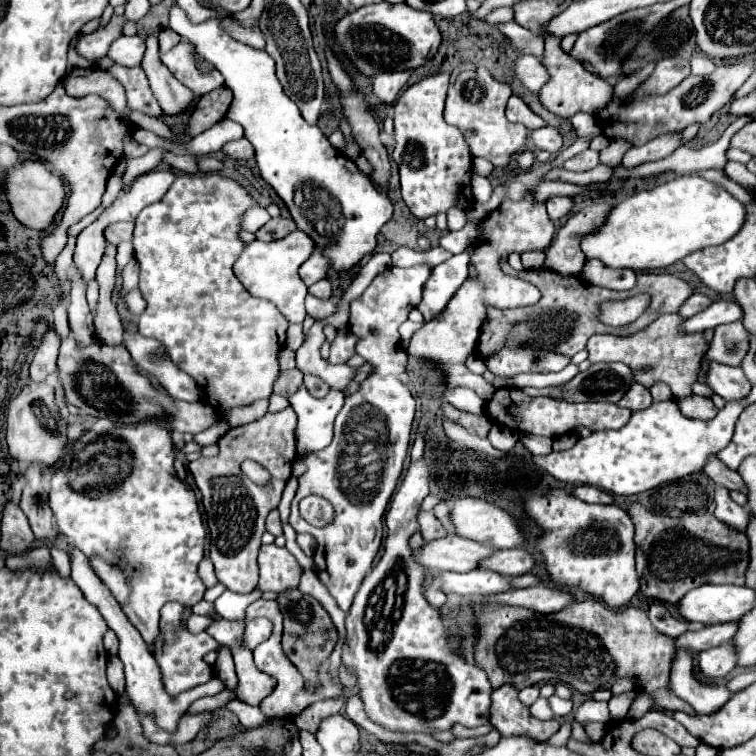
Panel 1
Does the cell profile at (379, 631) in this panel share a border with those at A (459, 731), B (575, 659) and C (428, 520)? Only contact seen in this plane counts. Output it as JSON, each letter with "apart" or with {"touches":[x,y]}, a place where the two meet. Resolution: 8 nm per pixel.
{"A":{"touches":[467,726]},"B":{"touches":[484,672]},"C":{"touches":[417,520]}}

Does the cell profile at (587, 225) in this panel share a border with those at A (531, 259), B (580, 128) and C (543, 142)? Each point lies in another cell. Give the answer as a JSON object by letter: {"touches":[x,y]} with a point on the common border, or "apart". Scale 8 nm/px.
{"A":{"touches":[544,258]},"B":"apart","C":"apart"}

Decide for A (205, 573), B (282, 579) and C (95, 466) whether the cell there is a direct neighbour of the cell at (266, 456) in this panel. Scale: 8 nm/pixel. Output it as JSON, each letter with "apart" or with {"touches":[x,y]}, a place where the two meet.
{"A":{"touches":[213,568]},"B":{"touches":[257,565]},"C":{"touches":[203,516]}}

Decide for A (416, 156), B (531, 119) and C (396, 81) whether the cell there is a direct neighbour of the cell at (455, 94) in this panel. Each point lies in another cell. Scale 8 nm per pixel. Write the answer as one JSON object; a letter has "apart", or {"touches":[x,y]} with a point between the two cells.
{"A":{"touches":[453,124]},"B":{"touches":[514,122]},"C":"apart"}

